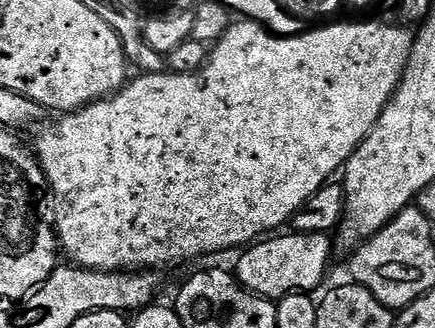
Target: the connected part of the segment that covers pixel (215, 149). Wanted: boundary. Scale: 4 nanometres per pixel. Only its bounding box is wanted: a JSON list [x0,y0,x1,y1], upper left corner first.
[35,19,414,273]

